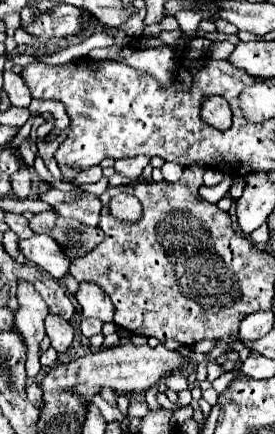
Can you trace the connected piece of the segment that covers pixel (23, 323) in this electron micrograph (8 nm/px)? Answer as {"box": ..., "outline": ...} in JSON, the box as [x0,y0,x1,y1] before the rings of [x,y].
{"box":[16,281,48,379],"outline":[[[26,281],[18,283],[18,303],[16,329],[26,339],[26,373],[36,379],[40,373],[40,341],[44,339],[44,319],[48,315],[44,299]]]}

